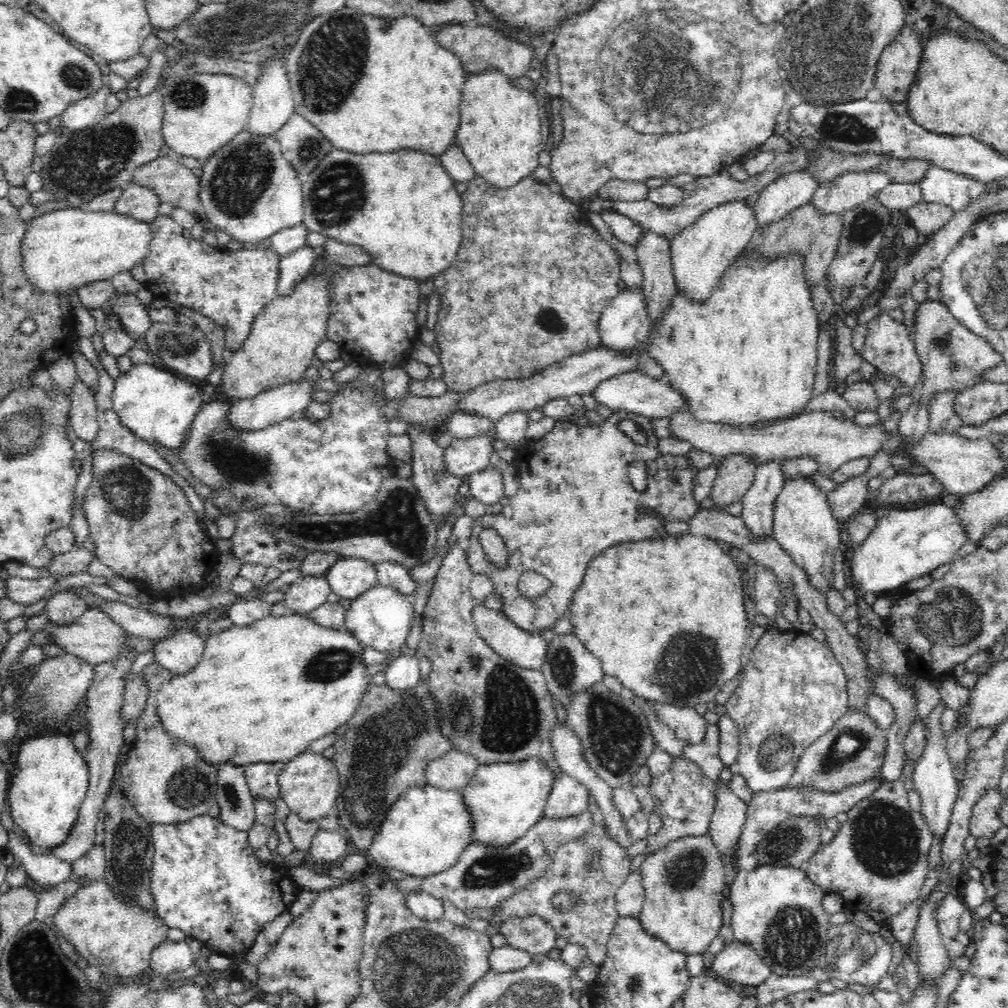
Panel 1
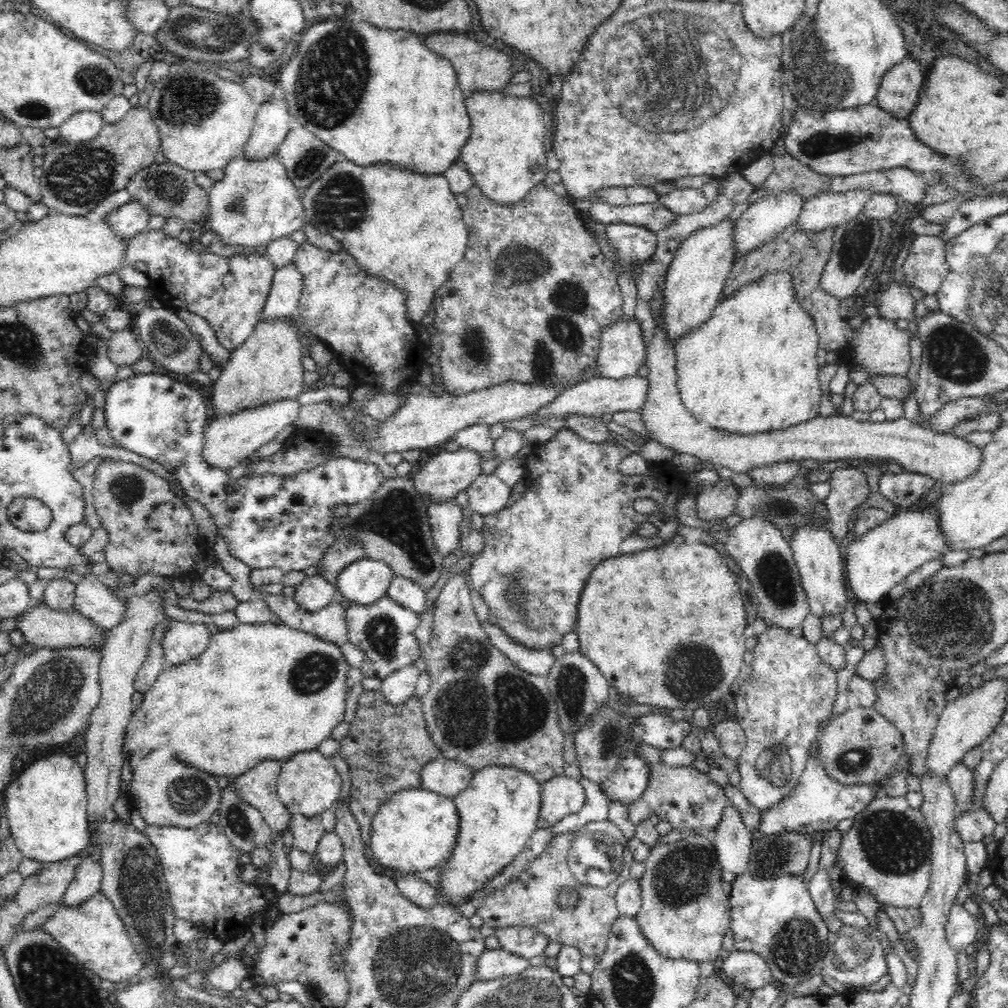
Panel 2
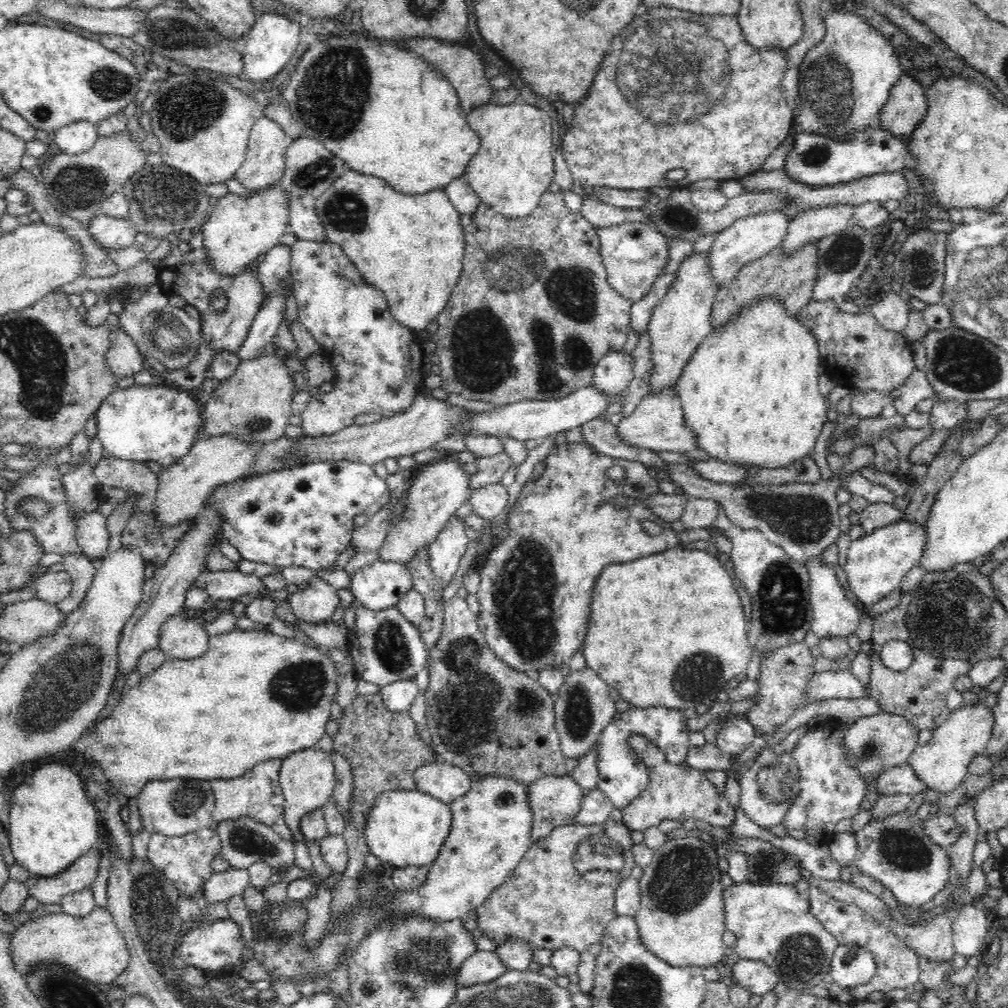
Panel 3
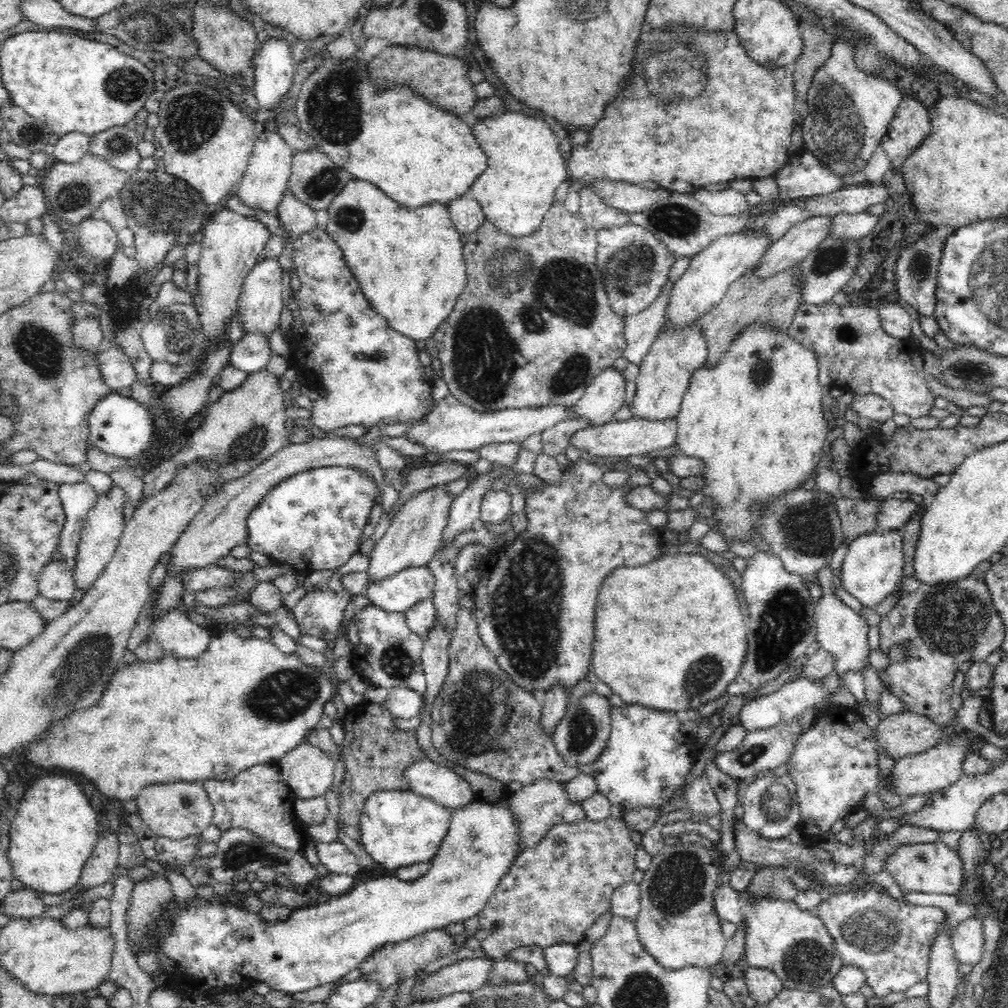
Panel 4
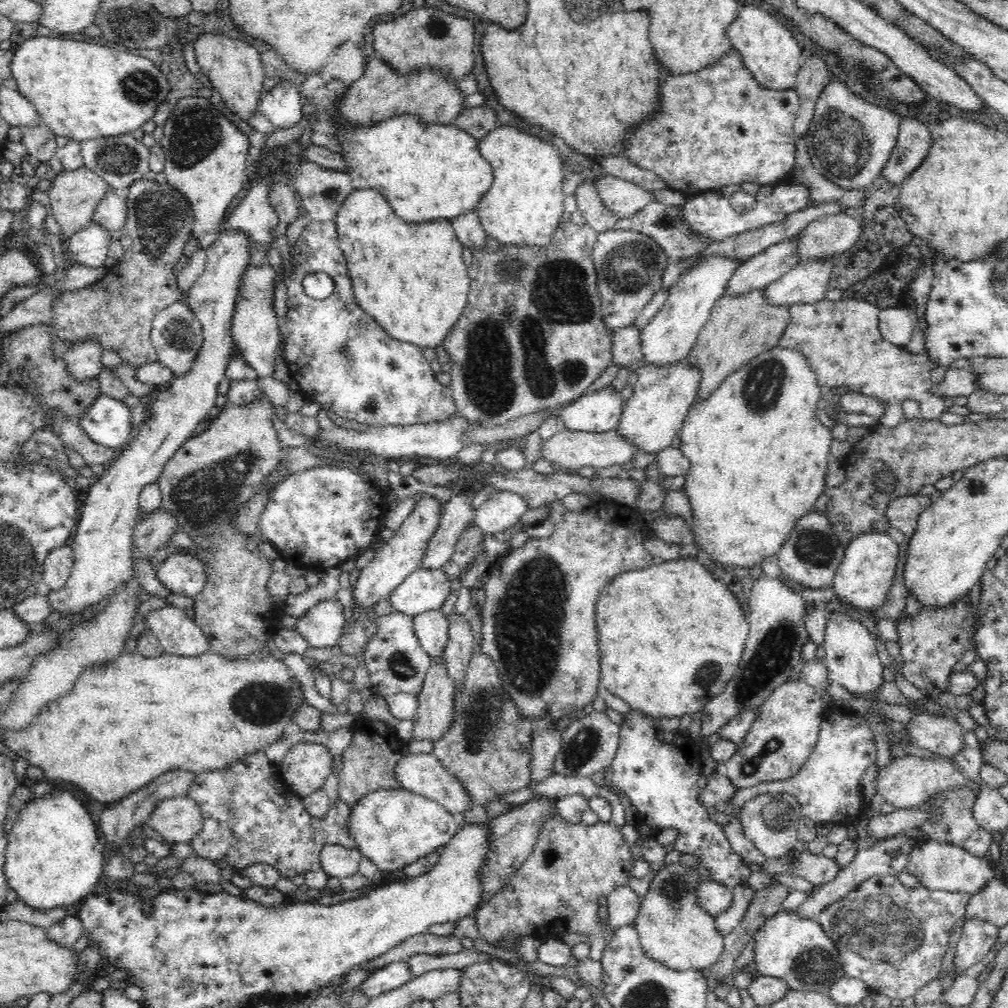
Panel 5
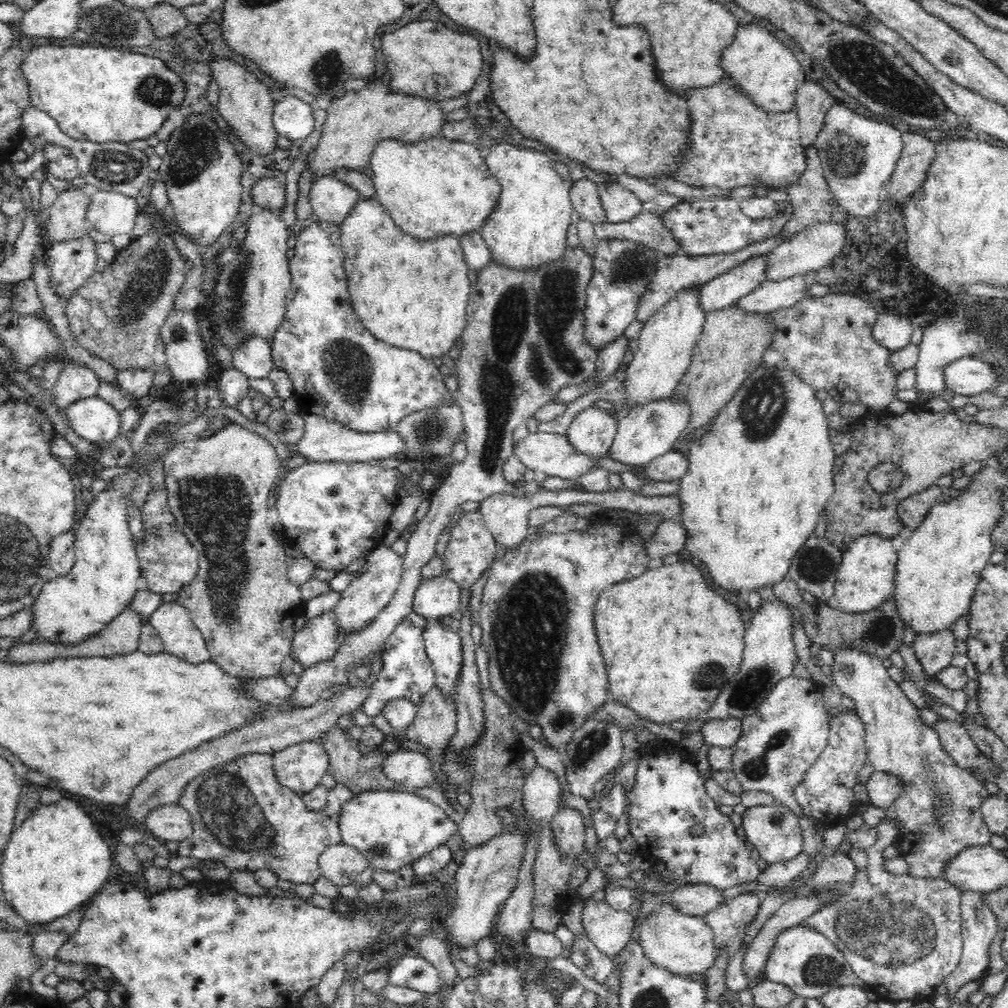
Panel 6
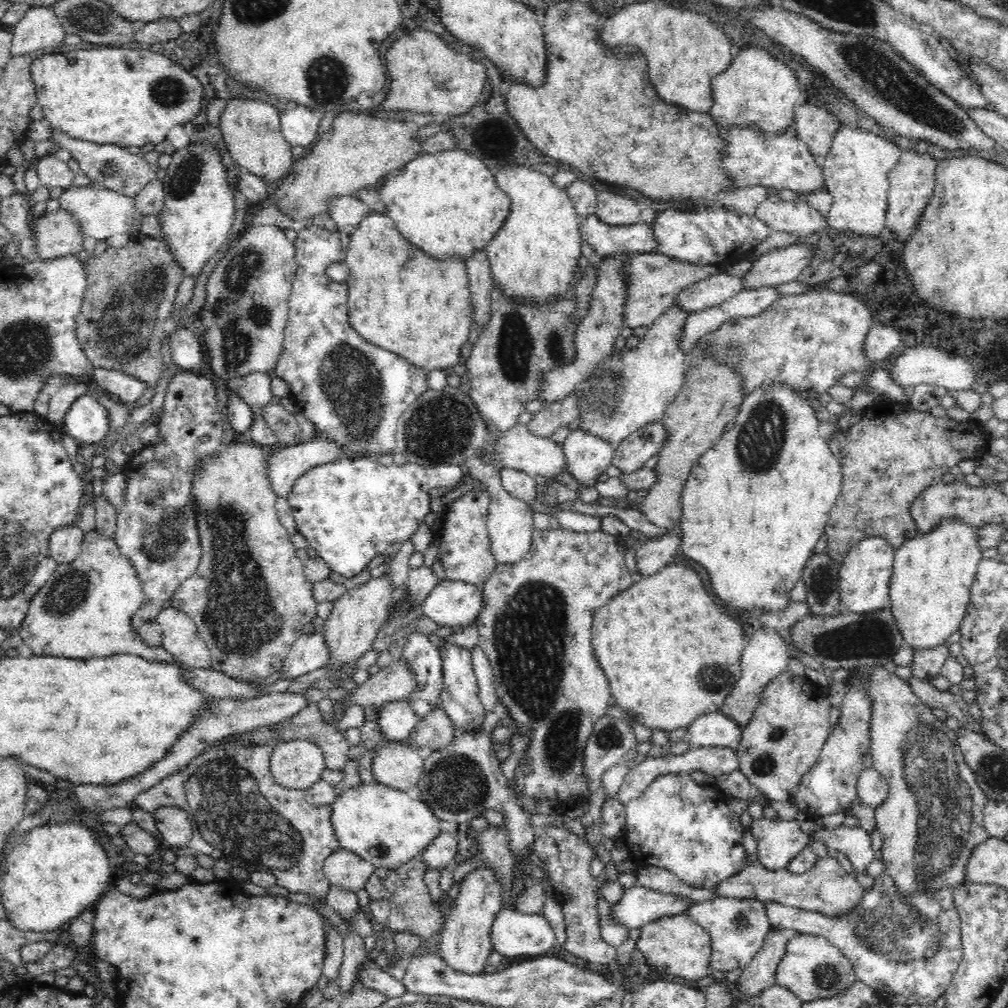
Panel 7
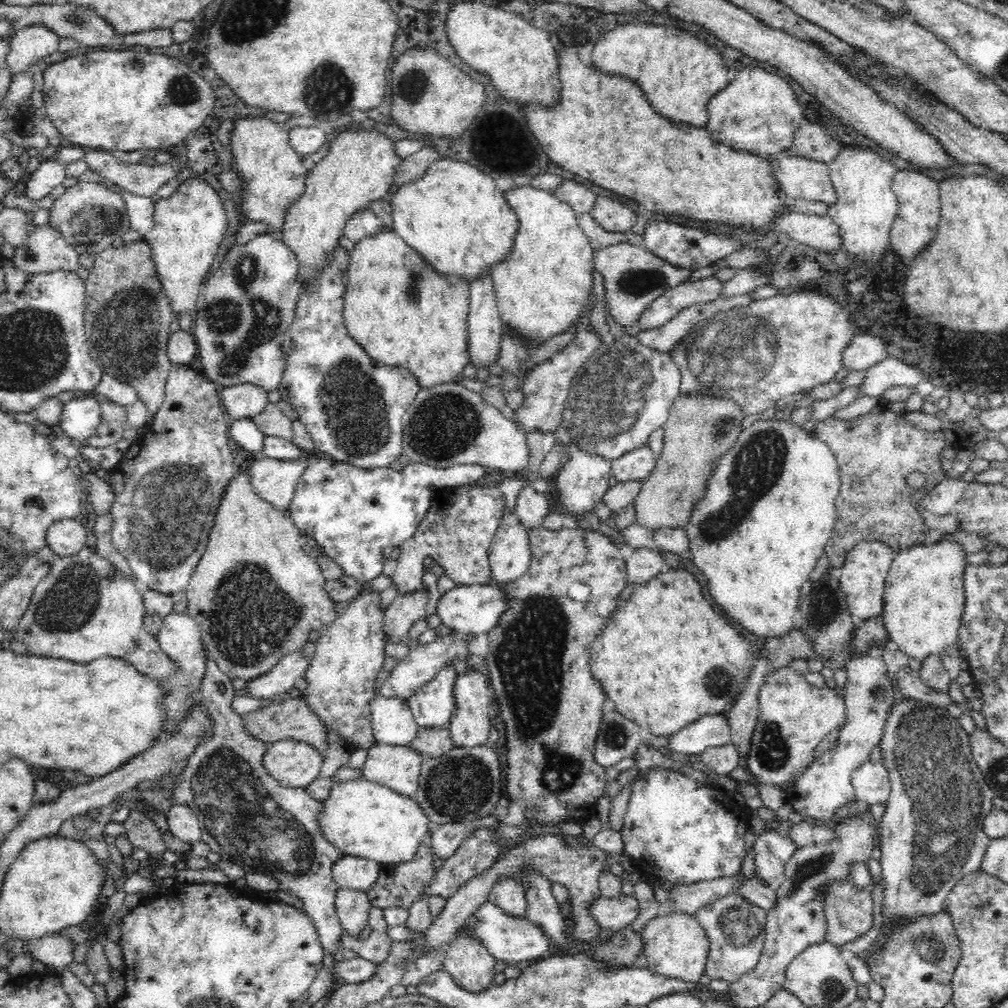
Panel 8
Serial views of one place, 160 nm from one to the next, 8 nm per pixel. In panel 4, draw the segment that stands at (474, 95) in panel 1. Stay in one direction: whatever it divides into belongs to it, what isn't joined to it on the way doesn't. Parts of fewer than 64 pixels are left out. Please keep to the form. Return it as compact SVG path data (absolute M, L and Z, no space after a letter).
M508 108L502 114L480 118L472 125L471 129L480 144L480 148L486 154L486 170L470 184L468 194L481 204L485 218L502 232L512 236L532 234L538 230L544 214L548 212L550 204L554 202L556 188L562 182L569 180L566 158L561 154L559 139L542 117L528 116L523 112L516 112L512 108Z

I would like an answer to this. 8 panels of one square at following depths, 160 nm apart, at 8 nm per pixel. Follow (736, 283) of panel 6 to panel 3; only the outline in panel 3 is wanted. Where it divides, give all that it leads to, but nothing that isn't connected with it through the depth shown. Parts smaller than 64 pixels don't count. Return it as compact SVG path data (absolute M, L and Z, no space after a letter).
M834 204L820 208L801 208L791 220L782 246L786 252L796 252L810 240L820 240L825 236L848 228L854 204Z

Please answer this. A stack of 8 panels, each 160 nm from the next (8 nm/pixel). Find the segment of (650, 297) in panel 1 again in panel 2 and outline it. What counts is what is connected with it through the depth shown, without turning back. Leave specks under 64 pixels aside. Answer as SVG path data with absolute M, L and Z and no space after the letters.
M664 284L656 286L654 296L648 300L649 310L654 323L654 331L652 338L647 344L647 356L645 357L645 366L648 368L648 381L650 384L650 392L648 392L644 410L642 410L642 419L646 423L646 427L651 432L651 438L657 440L666 446L672 448L680 454L690 454L698 457L702 462L719 464L726 471L731 472L748 472L755 468L762 468L769 464L782 461L800 461L815 460L824 462L827 460L862 460L862 459L882 459L894 460L901 465L904 470L917 472L928 475L934 480L942 483L945 488L958 484L967 478L970 478L979 468L982 462L983 449L969 442L967 438L956 437L952 433L938 433L932 431L928 425L919 425L900 418L892 421L884 422L858 422L852 420L849 416L830 415L828 417L818 414L815 418L795 426L784 428L771 432L758 432L757 434L740 434L736 432L728 432L718 428L710 427L707 423L698 421L696 416L688 411L679 396L678 378L676 373L676 358L673 343L669 339L667 326L663 321L663 290Z

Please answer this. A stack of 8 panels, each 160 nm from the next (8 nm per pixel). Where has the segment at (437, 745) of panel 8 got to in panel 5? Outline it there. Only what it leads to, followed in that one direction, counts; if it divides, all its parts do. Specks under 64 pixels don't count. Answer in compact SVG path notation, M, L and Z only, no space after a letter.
M445 655L431 658L422 690L416 696L418 708L413 718L412 738L436 741L452 726L455 683L448 674Z

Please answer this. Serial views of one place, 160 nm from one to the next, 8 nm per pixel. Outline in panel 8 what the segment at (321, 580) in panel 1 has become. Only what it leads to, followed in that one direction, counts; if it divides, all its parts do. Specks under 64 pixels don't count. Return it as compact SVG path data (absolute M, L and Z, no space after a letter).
M302 649L283 656L270 672L248 682L249 696L274 698L276 694L290 690L299 678L305 678L310 661L311 656L306 655Z

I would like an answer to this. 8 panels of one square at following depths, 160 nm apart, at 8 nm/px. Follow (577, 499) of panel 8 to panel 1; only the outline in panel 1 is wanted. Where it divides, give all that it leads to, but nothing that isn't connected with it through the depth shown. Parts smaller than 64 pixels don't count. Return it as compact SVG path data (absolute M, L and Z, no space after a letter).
M640 285L635 290L632 289L626 287L618 293L618 296L614 296L606 304L599 318L599 335L601 336L602 345L618 352L622 351L622 353L632 353L645 344L644 340L650 334L652 322L649 309L646 306L643 288Z

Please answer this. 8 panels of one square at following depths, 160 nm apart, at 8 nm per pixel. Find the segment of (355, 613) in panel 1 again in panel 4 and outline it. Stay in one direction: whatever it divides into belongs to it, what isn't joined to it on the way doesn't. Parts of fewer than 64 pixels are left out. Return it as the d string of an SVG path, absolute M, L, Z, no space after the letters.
M372 604L354 615L358 627L359 644L350 654L357 674L369 686L382 686L386 690L406 687L425 694L427 682L421 661L423 638L412 632L403 612L386 612Z

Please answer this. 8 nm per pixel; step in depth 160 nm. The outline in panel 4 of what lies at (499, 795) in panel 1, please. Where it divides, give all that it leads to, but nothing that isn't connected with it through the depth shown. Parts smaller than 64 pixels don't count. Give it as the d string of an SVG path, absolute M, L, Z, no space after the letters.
M500 798L473 799L470 804L454 808L447 836L425 876L410 882L400 881L397 877L366 880L330 902L313 908L308 905L294 909L289 918L283 921L268 923L261 916L232 903L225 903L222 899L214 903L199 900L184 910L177 910L175 905L169 916L170 932L162 937L160 948L177 963L182 972L165 975L167 986L175 986L184 995L205 992L213 996L225 991L239 992L255 982L264 982L271 990L282 990L289 994L304 992L338 981L358 969L376 948L382 948L384 944L408 941L412 936L477 916L521 853L520 825L509 806L508 798Z

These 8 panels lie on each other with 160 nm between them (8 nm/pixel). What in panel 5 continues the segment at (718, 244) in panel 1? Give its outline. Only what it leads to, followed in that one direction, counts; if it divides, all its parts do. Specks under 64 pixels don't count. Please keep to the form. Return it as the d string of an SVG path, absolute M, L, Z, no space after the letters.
M685 359L666 365L654 365L654 363L645 362L637 375L638 380L633 387L634 394L624 403L622 418L617 428L622 436L637 446L637 450L659 453L664 448L670 447L672 438L682 429L684 418L687 416L694 398L699 394L702 371L698 369L698 365L692 365L690 361Z

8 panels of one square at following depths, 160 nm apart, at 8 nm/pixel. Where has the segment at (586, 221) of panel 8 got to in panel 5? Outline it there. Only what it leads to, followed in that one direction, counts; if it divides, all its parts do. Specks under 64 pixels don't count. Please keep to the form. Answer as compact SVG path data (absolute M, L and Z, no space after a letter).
M656 200L647 204L642 210L639 210L634 216L620 218L615 228L632 229L643 232L653 238L664 252L669 256L670 261L678 259L687 259L691 256L700 254L710 243L714 242L711 238L706 238L697 232L694 232L687 226L683 219L680 205L668 205Z

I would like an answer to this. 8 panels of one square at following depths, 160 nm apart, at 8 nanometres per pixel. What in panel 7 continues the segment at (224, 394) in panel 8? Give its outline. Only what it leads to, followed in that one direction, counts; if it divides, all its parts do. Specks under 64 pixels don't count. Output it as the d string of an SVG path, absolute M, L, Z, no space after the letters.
M256 372L238 380L228 381L230 389L234 389L251 408L266 407L273 394L271 378L266 372Z

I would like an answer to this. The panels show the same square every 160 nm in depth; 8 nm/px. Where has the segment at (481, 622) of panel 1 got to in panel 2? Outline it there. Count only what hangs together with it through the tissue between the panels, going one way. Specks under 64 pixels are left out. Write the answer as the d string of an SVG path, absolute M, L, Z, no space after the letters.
M489 621L484 623L483 628L489 641L519 669L546 677L555 658L550 648L528 648L512 640L502 628Z

